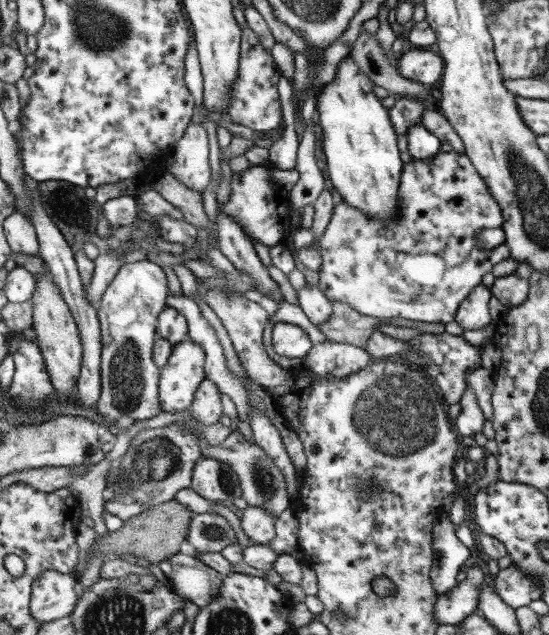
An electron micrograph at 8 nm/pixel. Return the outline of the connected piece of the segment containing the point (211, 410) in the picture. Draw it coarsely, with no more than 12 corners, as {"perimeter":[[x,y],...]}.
{"perimeter":[[207,378],[191,413],[208,427],[223,416],[221,391]]}

